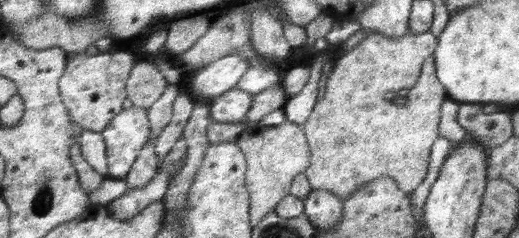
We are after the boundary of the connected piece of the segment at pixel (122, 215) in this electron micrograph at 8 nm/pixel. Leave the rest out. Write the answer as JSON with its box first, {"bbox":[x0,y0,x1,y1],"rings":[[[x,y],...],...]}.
{"bbox":[108,136,188,220],"rings":[[[182,136],[170,155],[166,157],[161,172],[146,188],[131,190],[124,197],[118,198],[108,206],[112,218],[128,220],[138,216],[143,210],[163,203],[165,196],[171,189],[173,180],[177,177],[176,174],[183,170],[182,166],[184,166],[184,160],[186,160],[188,153],[188,141],[185,136]]]}

